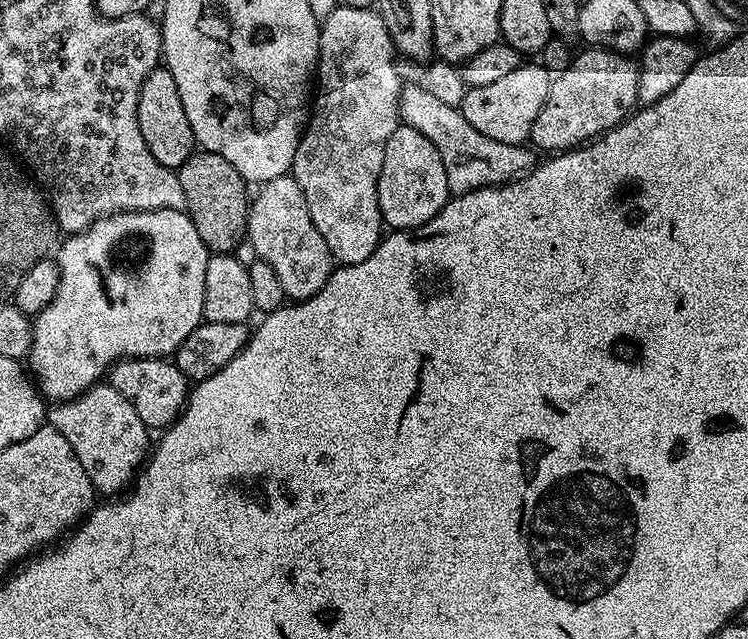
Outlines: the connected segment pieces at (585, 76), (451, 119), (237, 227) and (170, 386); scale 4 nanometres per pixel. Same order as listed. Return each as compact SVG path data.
M588 46L583 50L581 56L579 53L573 59L571 68L552 76L550 94L546 94L546 102L538 110L538 118L534 118L530 144L541 153L559 154L581 147L628 119L637 107L637 61L631 55L607 48Z
M405 83L401 87L400 119L434 142L438 158L442 158L442 166L446 166L446 182L452 196L508 184L511 180L520 179L525 172L531 172L538 163L537 153L531 147L494 142L494 138L486 138L486 134L474 130L474 126L466 122L457 105L444 105L432 90L426 90L420 84Z
M203 150L193 151L192 156L182 162L178 175L182 182L182 194L186 194L184 208L194 222L194 230L198 230L198 238L202 238L209 253L235 253L236 247L245 243L248 231L249 181L244 180L242 174L226 162L226 158Z
M129 358L118 360L110 369L110 383L138 410L138 418L149 430L163 430L173 424L190 391L190 381L175 362L164 358Z

